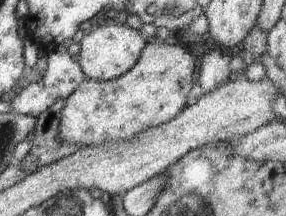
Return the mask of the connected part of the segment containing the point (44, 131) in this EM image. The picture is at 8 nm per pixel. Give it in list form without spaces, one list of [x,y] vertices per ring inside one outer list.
[[[65,99],[56,100],[37,117],[36,129],[30,138],[31,149],[28,155],[18,162],[25,173],[38,171],[42,166],[72,155],[81,148],[77,145],[62,143],[58,139],[60,116],[64,106]]]

